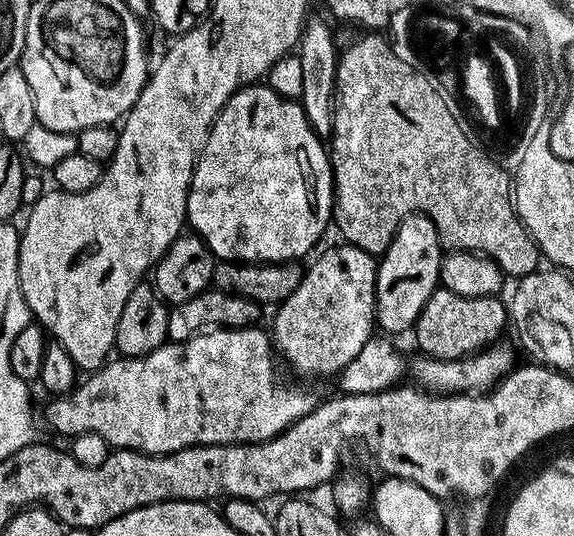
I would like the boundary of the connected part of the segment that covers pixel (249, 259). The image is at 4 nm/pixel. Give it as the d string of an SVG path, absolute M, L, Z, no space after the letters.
M264 83L245 85L222 107L222 111L212 124L204 150L196 159L196 170L192 172L192 186L188 188L188 216L187 224L195 236L201 237L213 257L221 261L238 261L241 263L275 263L277 261L299 262L320 241L320 236L327 231L333 220L332 203L334 200L334 186L332 183L332 162L325 142L317 137L310 127L304 109L299 100L282 97L268 88Z

